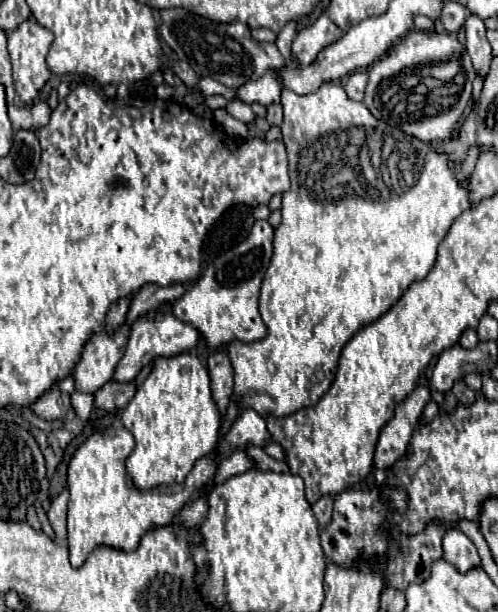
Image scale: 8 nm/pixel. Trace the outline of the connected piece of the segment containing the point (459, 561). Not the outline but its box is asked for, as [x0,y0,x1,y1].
[443,527,481,573]

